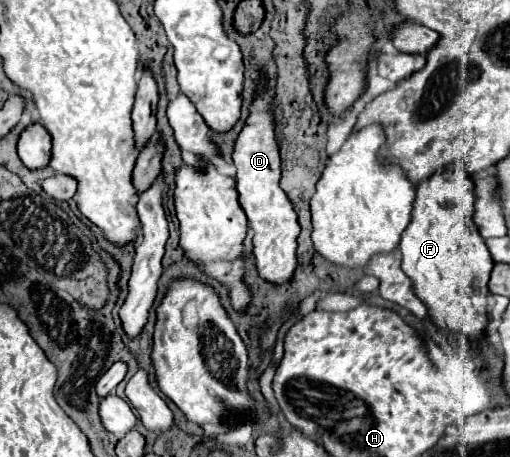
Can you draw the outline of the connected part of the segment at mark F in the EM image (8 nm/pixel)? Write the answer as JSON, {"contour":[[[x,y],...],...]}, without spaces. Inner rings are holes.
{"contour":[[[450,164],[418,182],[410,216],[412,220],[402,232],[398,248],[402,252],[402,270],[410,276],[414,292],[426,302],[436,326],[446,332],[466,334],[468,340],[480,340],[490,322],[488,278],[494,262],[472,220],[472,176],[464,168]]]}

